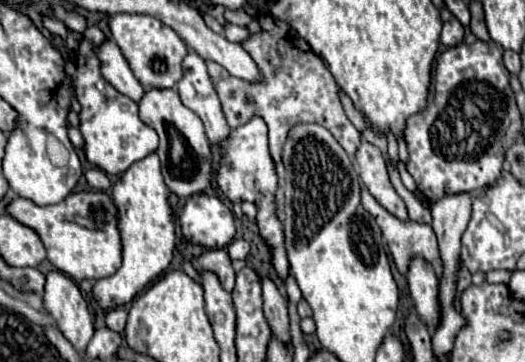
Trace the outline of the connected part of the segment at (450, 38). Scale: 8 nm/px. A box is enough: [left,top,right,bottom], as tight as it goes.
[440,17,464,47]

